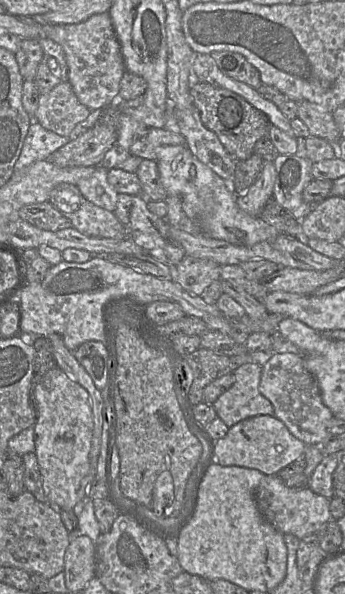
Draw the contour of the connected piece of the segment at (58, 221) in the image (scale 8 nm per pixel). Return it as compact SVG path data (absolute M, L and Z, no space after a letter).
M50 202L33 203L22 206L19 218L45 231L59 231L72 227L71 221L63 216Z

